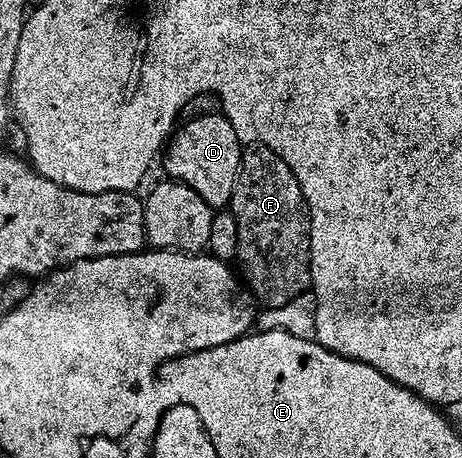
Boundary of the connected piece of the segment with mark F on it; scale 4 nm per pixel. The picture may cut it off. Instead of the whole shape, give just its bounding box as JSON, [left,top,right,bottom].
[231,144,313,309]

